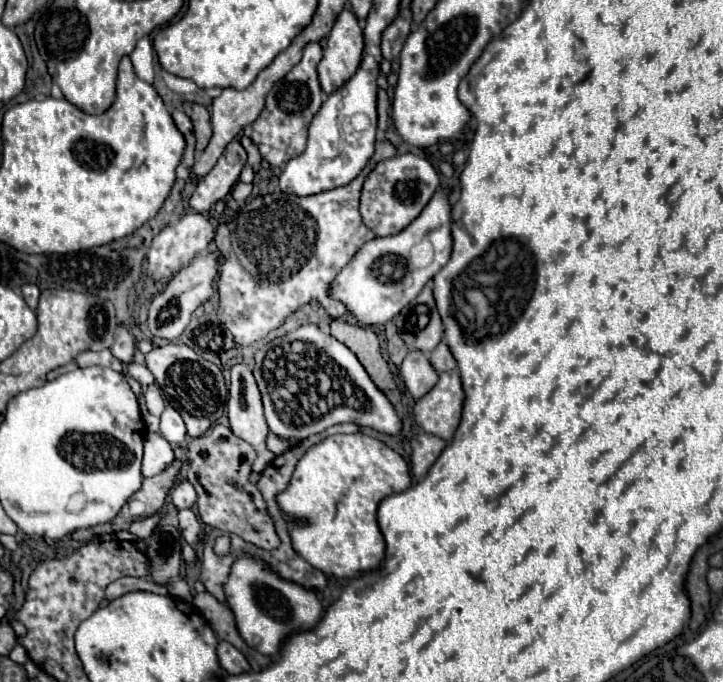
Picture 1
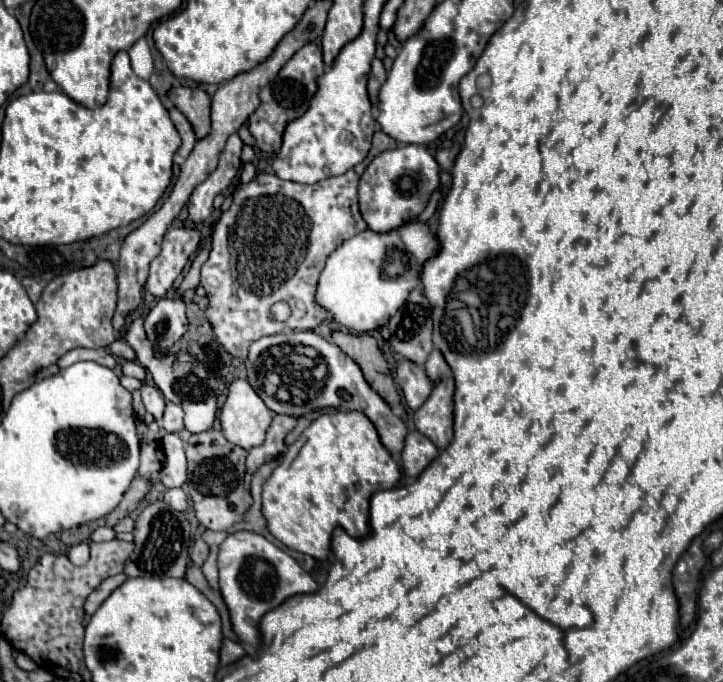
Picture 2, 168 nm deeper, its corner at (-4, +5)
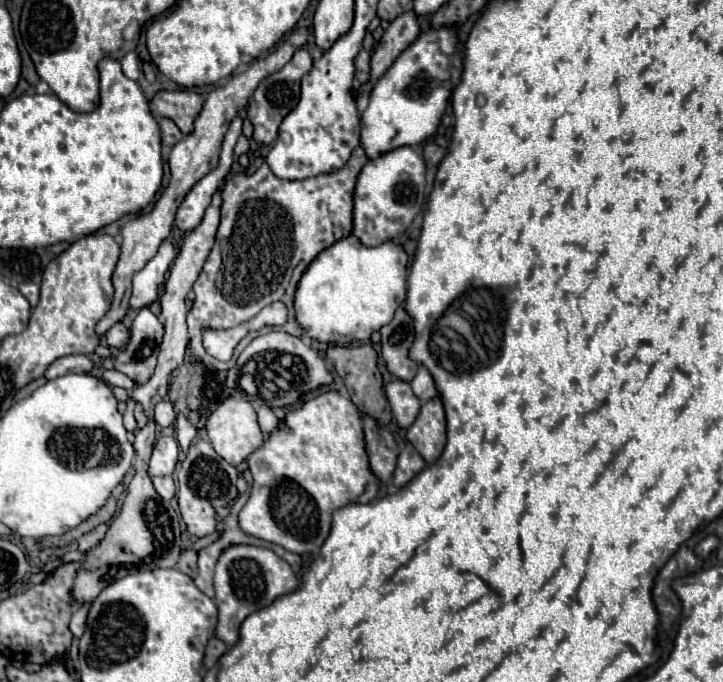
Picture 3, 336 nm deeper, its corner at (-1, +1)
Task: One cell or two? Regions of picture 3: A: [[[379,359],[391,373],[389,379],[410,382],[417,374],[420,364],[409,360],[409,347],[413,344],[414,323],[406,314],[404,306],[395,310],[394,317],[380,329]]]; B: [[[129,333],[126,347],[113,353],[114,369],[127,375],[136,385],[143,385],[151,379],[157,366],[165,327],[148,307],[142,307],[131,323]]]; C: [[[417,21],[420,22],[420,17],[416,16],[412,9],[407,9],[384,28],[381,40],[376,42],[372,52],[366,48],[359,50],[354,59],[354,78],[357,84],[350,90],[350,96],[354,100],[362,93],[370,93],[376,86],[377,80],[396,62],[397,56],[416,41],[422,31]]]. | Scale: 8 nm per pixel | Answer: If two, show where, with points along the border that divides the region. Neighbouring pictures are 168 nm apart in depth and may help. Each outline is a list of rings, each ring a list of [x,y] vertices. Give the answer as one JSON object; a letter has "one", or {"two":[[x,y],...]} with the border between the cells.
{"A":"one","B":"one","C":{"two":[[371,52],[369,54],[368,75],[364,82],[357,84]]}}

